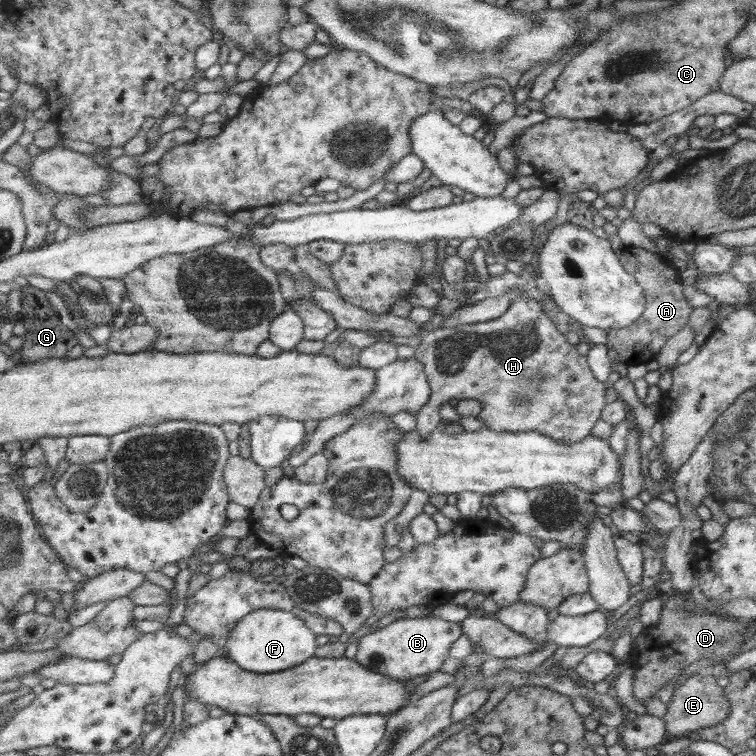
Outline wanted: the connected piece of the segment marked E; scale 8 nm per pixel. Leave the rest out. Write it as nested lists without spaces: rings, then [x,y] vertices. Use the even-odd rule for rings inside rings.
[[[705,672],[691,675],[682,684],[678,684],[666,707],[667,712],[662,717],[664,729],[676,738],[693,737],[695,731],[721,723],[730,710],[722,692],[722,682],[718,682],[715,677]]]

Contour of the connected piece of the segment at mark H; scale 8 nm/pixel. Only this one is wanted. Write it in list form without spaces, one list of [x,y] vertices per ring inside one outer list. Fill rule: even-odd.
[[[517,294],[514,296],[511,303],[509,303],[509,307],[505,309],[505,312],[501,316],[495,318],[495,320],[486,320],[485,322],[478,323],[476,326],[474,324],[462,324],[453,328],[441,326],[438,329],[429,331],[421,338],[413,357],[421,360],[425,364],[425,372],[432,390],[429,402],[423,405],[423,408],[418,411],[416,416],[415,430],[423,437],[430,436],[431,433],[440,429],[443,420],[439,417],[439,406],[445,404],[445,402],[449,402],[451,398],[456,398],[459,402],[465,399],[473,399],[481,402],[481,412],[479,412],[477,417],[483,422],[485,429],[495,432],[537,432],[555,440],[561,440],[563,443],[581,441],[583,437],[588,436],[591,427],[593,427],[593,423],[595,423],[601,414],[601,407],[605,405],[604,392],[606,389],[601,382],[593,378],[591,371],[587,368],[585,356],[581,356],[575,350],[575,346],[567,343],[561,332],[557,332],[555,324],[542,311],[540,302],[528,298],[526,294]]]

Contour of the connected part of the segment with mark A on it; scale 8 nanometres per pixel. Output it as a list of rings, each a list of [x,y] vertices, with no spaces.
[[[624,245],[619,254],[619,263],[636,284],[643,290],[645,308],[641,316],[625,328],[605,330],[606,347],[615,349],[624,364],[647,363],[652,360],[664,342],[687,324],[693,306],[682,296],[682,285],[686,281],[683,273],[677,272],[669,260],[647,250]]]

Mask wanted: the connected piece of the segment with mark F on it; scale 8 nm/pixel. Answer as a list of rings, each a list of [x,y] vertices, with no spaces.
[[[262,608],[250,612],[230,633],[225,647],[228,657],[250,672],[271,673],[287,671],[316,657],[317,635],[293,612]]]

